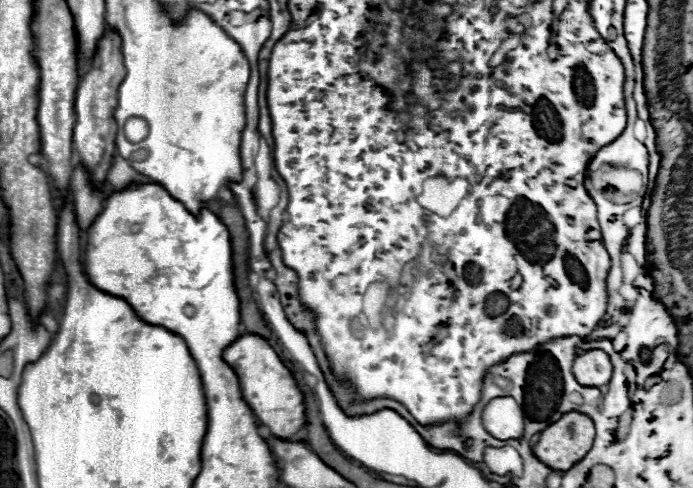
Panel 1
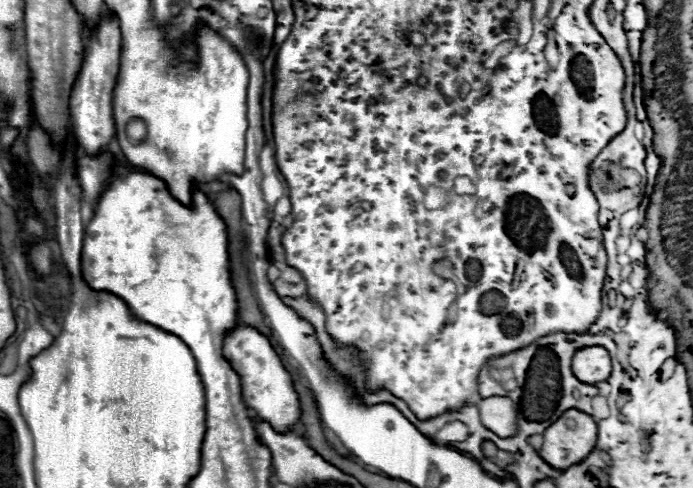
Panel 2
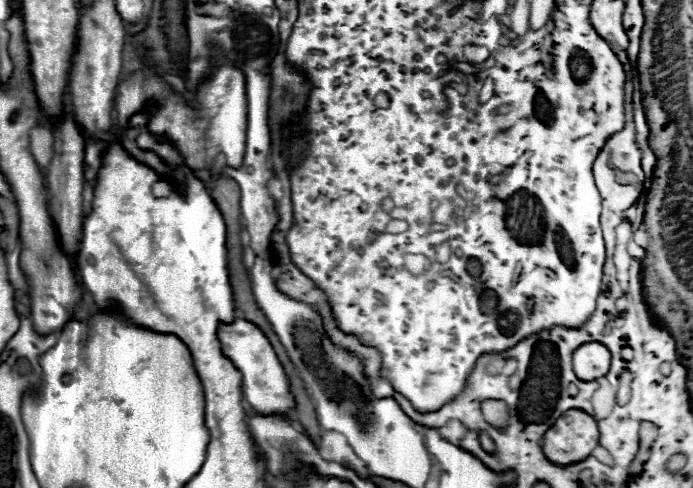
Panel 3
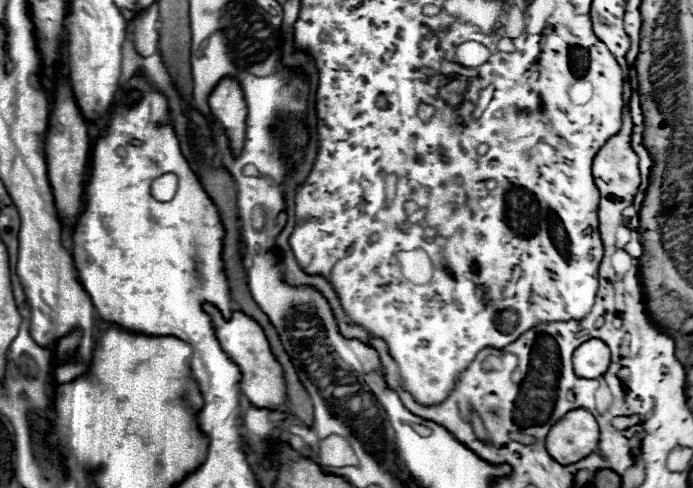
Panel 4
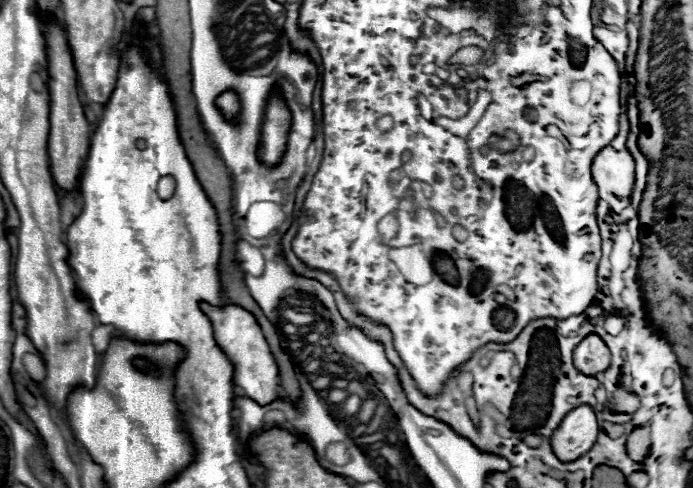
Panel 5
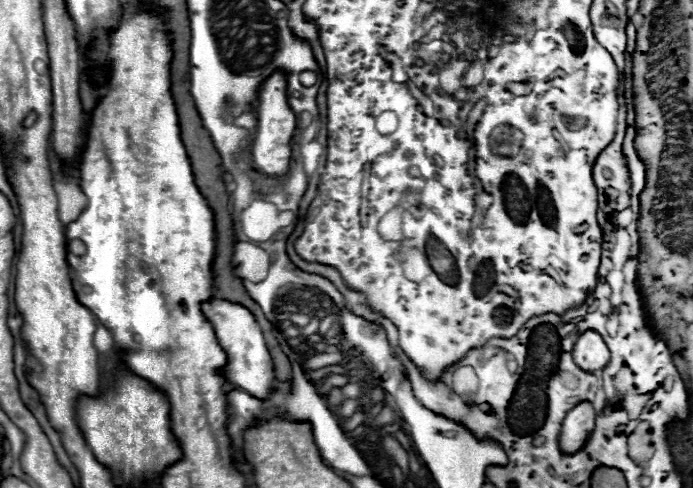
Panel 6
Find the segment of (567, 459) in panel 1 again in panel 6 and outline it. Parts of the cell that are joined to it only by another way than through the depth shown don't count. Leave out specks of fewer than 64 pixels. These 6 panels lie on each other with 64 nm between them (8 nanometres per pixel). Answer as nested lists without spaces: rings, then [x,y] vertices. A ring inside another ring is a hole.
[[[590,402],[576,404],[576,408],[572,408],[562,422],[562,432],[560,432],[562,452],[572,454],[580,450],[588,434],[594,430],[594,420],[596,420],[596,410]]]

